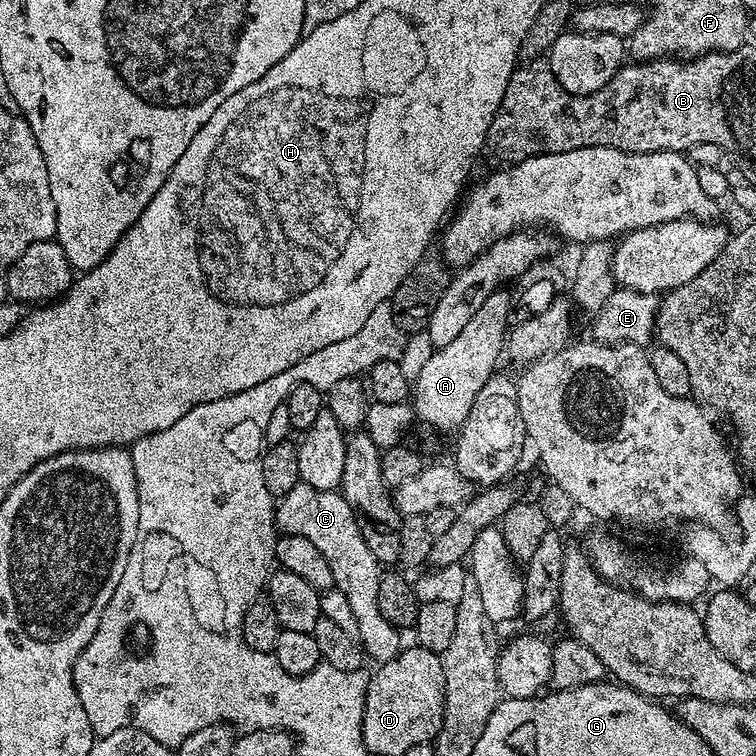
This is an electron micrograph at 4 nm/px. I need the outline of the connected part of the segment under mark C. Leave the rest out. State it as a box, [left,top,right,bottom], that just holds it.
[274,482,402,662]

